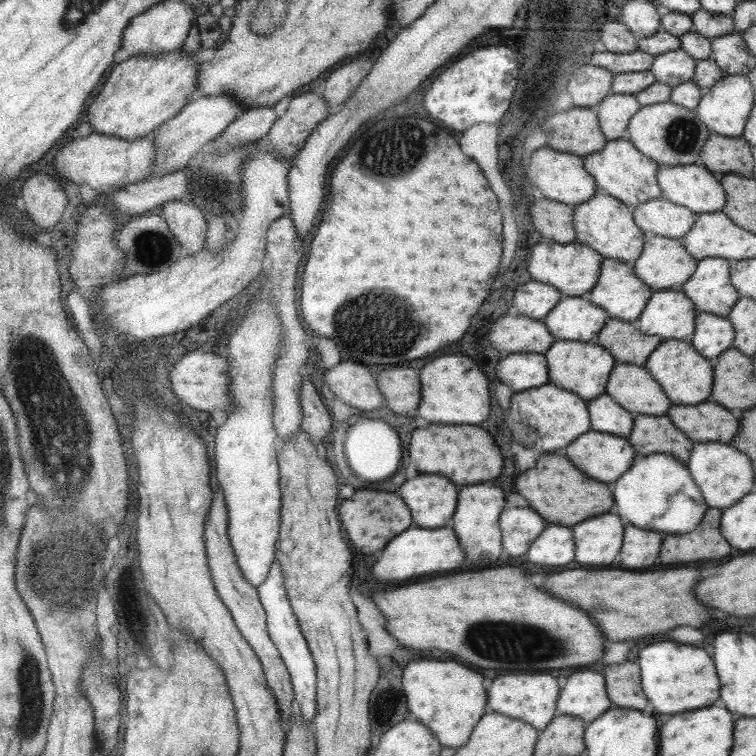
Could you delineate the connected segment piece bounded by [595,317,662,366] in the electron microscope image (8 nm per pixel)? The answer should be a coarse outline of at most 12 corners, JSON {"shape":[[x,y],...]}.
{"shape":[[610,317],[595,343],[617,363],[643,366],[662,341]]}

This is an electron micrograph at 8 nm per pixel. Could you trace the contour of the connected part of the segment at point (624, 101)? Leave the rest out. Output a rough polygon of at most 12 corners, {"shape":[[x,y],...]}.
{"shape":[[609,93],[594,109],[603,137],[625,137],[635,95]]}

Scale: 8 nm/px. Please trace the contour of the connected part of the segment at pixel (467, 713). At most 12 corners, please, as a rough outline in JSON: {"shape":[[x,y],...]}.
{"shape":[[411,660],[403,692],[443,748],[467,742],[483,716],[481,674]]}

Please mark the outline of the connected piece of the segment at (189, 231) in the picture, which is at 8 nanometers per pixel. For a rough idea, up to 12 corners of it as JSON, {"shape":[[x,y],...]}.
{"shape":[[185,198],[170,200],[162,217],[191,255],[207,232],[204,213]]}

